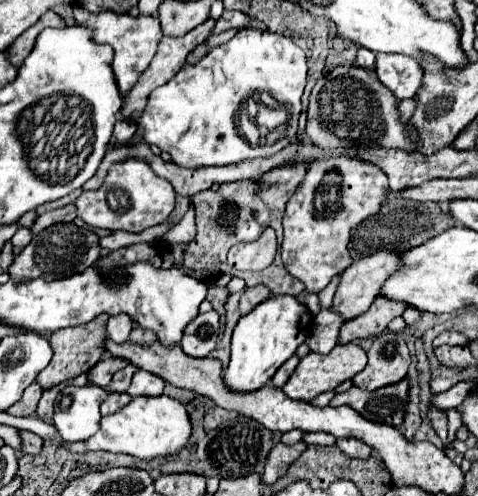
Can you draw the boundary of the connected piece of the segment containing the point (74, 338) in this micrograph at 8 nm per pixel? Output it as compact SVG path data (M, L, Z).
M100 314L98 318L94 318L88 324L76 326L76 328L62 328L50 334L50 344L54 348L54 356L50 360L50 364L42 370L42 374L38 374L36 382L42 384L42 388L52 388L56 384L62 384L64 380L70 380L82 372L88 372L106 352L104 344L106 344L106 322L108 322L108 314Z

